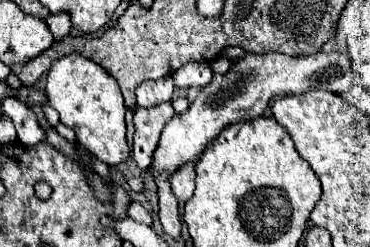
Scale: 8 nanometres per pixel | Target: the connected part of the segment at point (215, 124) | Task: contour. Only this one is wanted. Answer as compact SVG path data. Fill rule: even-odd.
M284 53L246 55L236 61L228 75L216 75L208 87L200 91L196 101L184 115L174 115L164 127L152 167L156 171L174 173L182 163L198 159L204 145L210 143L222 127L238 121L250 121L264 113L274 95L300 95L310 89L324 89L330 93L348 91L352 85L350 57L340 53L314 53L304 57L288 57Z

